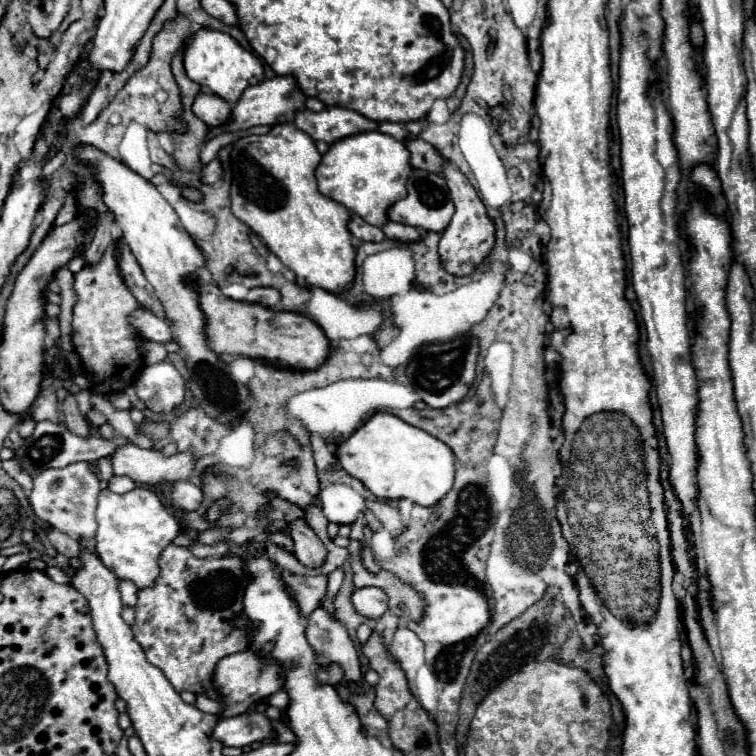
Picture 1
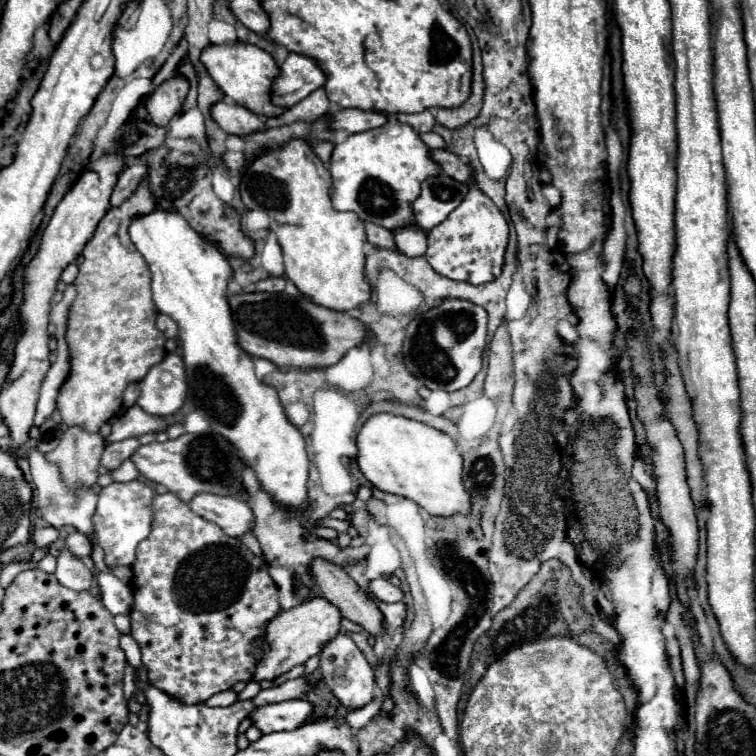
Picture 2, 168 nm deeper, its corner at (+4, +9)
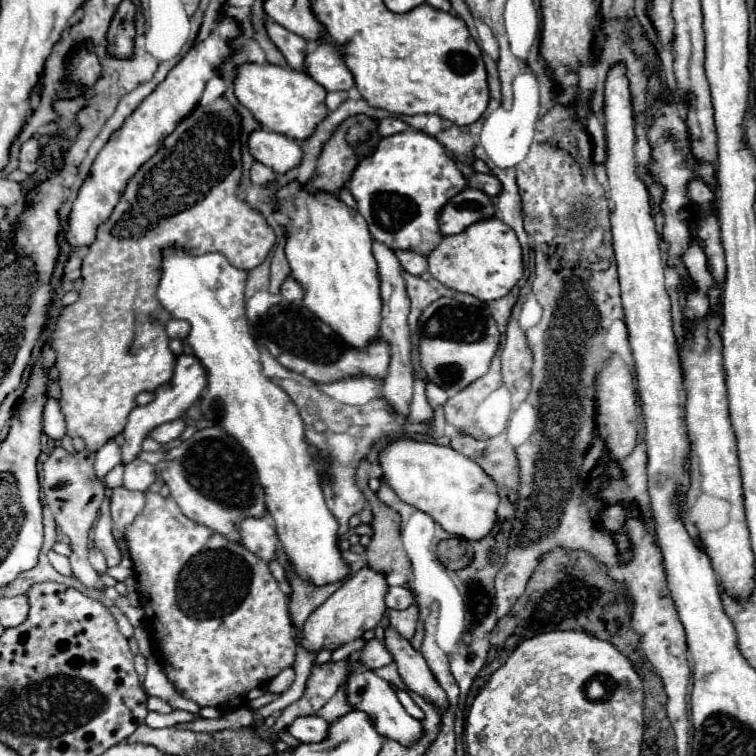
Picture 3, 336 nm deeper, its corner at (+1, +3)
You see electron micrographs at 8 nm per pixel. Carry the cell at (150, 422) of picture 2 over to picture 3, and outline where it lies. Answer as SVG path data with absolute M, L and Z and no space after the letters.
M175 419L175 421L169 421L169 423L163 423L163 425L155 427L155 429L149 433L149 437L155 439L155 441L159 441L159 443L163 445L163 443L169 443L169 441L177 439L183 429L185 429L185 423L183 423L181 419Z

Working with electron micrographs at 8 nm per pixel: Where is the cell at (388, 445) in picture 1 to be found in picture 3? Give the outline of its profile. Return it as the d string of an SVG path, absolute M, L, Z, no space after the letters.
M399 437L379 451L379 465L383 469L383 481L397 497L431 515L447 533L463 539L481 539L493 529L499 505L495 483L475 461L459 451L437 443Z

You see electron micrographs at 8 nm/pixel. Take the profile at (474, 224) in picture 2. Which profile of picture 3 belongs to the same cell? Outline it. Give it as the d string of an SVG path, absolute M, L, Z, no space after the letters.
M487 217L471 223L457 235L445 235L441 243L429 253L429 273L449 289L469 293L479 301L493 301L511 291L523 275L521 247L515 231L499 217Z

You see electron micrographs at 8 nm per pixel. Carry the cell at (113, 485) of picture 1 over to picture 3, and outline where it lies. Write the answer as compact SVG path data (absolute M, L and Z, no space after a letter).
M139 459L125 465L125 477L123 477L125 489L147 491L153 481L155 481L155 467L153 465L139 461Z

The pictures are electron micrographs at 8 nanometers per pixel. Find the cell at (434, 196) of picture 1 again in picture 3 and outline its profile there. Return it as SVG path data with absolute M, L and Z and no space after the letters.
M465 187L461 193L457 193L443 205L437 217L439 231L443 235L455 235L461 233L467 225L491 215L495 215L495 205L491 197L487 197L479 189Z

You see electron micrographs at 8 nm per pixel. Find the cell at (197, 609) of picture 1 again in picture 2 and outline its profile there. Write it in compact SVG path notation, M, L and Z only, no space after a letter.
M164 493L164 495L154 495L152 499L152 531L150 535L138 543L136 549L136 561L132 563L132 589L134 589L134 607L130 611L130 621L132 621L132 637L136 639L136 643L140 645L142 651L142 663L148 669L148 677L150 683L154 687L158 687L160 691L168 693L170 697L186 703L186 705L196 705L196 703L204 703L208 701L212 695L220 693L220 691L228 691L232 689L238 681L248 683L252 679L252 673L258 665L258 661L262 659L264 651L268 649L268 645L264 643L262 647L256 647L254 641L266 635L266 625L280 613L280 603L278 603L278 589L276 583L272 581L270 573L268 573L268 563L262 557L256 557L240 539L232 539L226 537L224 531L212 523L202 519L200 515L196 515L184 501L180 501L176 495L172 493Z

